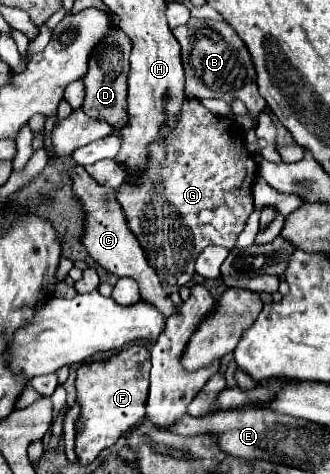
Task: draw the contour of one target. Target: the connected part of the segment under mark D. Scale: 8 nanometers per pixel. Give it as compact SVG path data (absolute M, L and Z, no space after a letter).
M113 31L105 41L93 49L89 59L89 71L83 77L85 83L85 101L83 111L93 117L107 121L115 131L123 129L129 123L127 113L127 75L129 75L129 55L131 55L131 41L125 37L123 31Z

